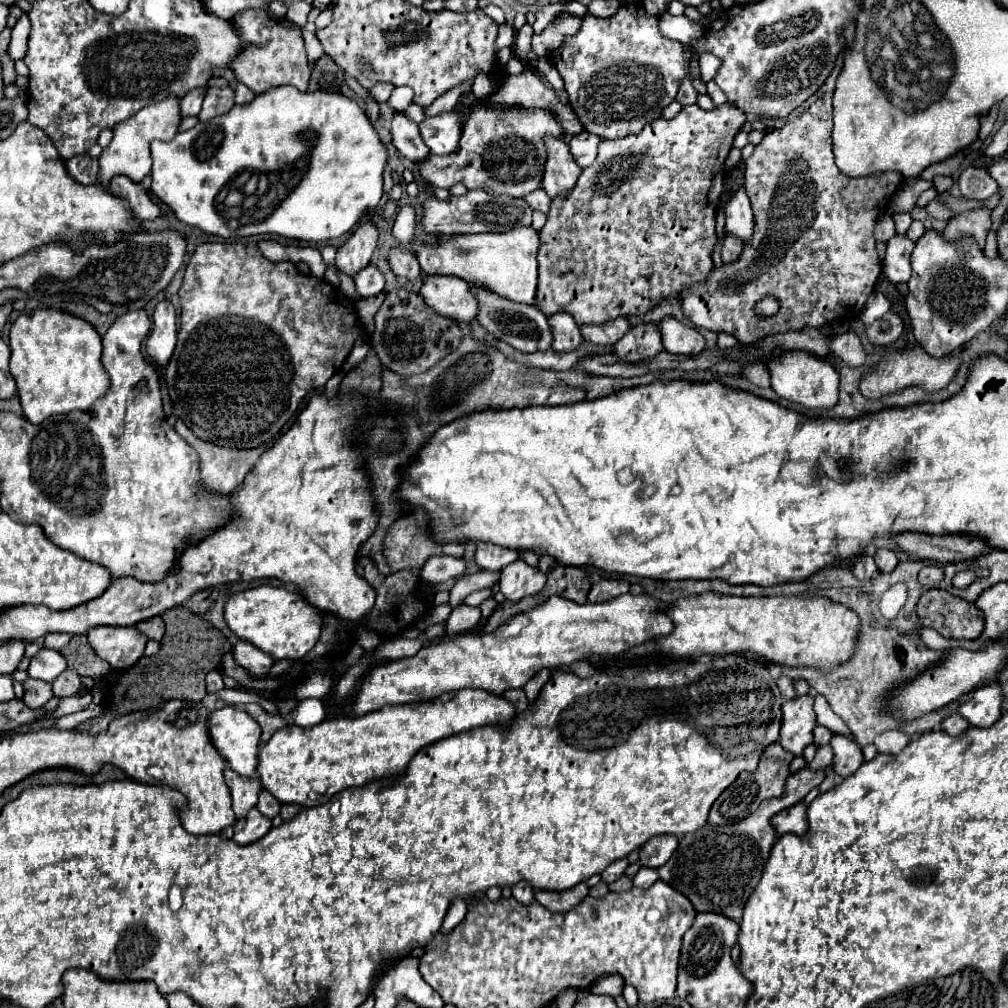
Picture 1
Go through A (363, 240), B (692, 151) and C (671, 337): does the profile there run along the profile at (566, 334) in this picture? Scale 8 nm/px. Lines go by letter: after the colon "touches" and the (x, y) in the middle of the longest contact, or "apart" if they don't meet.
A: apart
B: touches (568, 313)
C: apart

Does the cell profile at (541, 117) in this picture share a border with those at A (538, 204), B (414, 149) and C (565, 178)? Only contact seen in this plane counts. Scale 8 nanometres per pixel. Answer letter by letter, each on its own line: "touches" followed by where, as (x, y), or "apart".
A: touches (533, 190)
B: touches (423, 161)
C: touches (547, 153)

